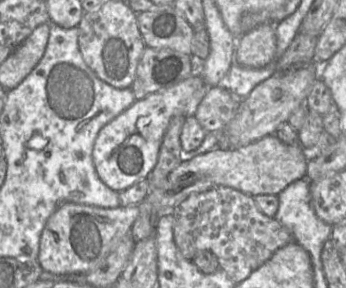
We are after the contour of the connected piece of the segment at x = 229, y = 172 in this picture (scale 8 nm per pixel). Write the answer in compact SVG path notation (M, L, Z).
M276 135L265 136L238 149L218 148L182 161L168 176L156 198L157 216L171 213L194 193L214 187L230 187L250 196L278 195L292 182L306 177L311 150L300 144L288 145Z

